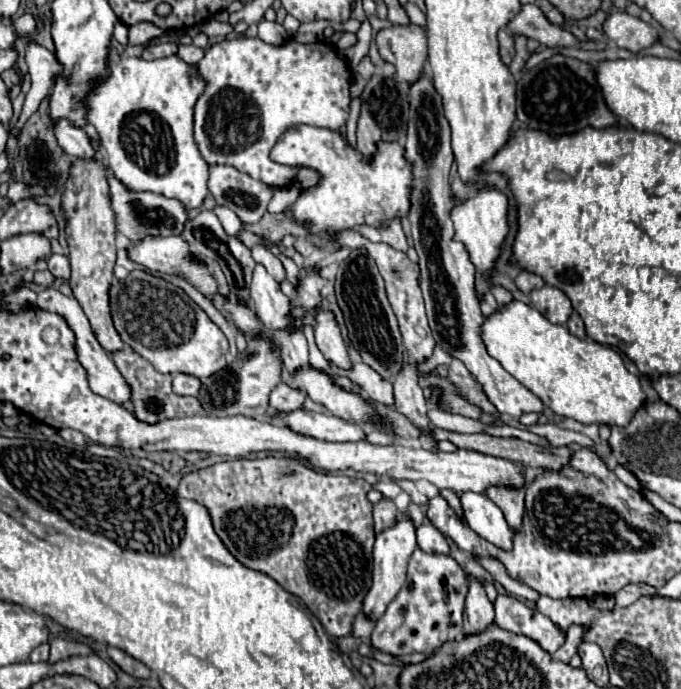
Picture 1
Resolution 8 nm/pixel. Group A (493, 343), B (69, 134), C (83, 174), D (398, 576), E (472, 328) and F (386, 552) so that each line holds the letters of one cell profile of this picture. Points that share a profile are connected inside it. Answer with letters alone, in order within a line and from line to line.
A
B
C
D F
E

